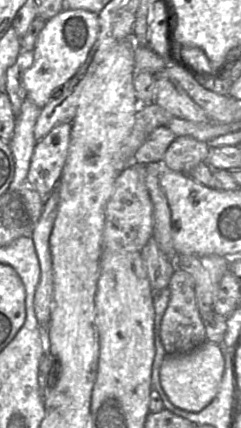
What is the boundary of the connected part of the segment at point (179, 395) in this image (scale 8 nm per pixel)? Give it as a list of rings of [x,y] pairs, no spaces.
[[[208,341],[188,353],[166,354],[159,372],[161,387],[175,407],[188,412],[199,412],[215,398],[224,365],[220,345]]]

